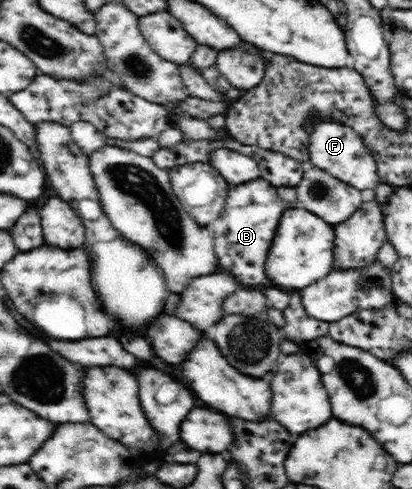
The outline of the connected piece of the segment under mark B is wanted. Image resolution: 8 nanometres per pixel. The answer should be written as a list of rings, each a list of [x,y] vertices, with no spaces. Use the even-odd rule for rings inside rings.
[[[252,180],[252,184],[240,184],[240,188],[228,190],[228,200],[224,212],[212,224],[215,253],[234,279],[240,280],[243,287],[252,288],[268,280],[264,276],[264,262],[268,256],[268,246],[276,236],[276,228],[284,214],[284,204],[276,188],[266,180]],[[250,284],[250,286],[244,286]]]

